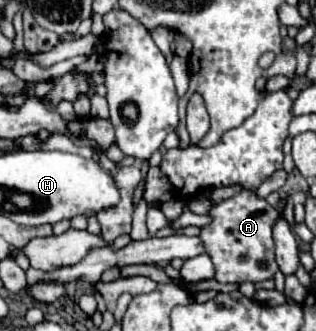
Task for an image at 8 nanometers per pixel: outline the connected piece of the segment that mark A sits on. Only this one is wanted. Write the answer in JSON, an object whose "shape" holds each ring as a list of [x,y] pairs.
{"shape":[[[241,190],[237,196],[211,206],[207,216],[211,216],[211,222],[201,228],[199,238],[203,240],[205,252],[215,264],[217,282],[255,284],[263,280],[273,280],[275,272],[279,270],[275,262],[273,240],[273,226],[279,218],[279,212],[265,198],[259,198],[253,190]]]}

